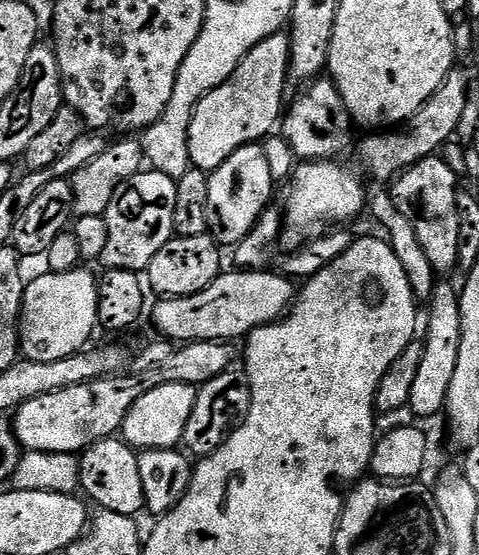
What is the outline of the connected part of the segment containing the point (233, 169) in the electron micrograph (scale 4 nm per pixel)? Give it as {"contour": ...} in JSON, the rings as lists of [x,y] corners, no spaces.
{"contour":[[[257,143],[244,145],[236,150],[234,154],[218,169],[209,173],[208,182],[208,226],[209,235],[213,236],[215,242],[220,246],[236,246],[256,226],[256,222],[262,217],[262,211],[271,203],[270,195],[274,192],[274,176],[270,173],[270,160],[266,157],[264,149]]]}

